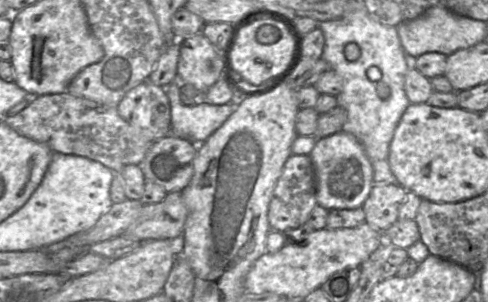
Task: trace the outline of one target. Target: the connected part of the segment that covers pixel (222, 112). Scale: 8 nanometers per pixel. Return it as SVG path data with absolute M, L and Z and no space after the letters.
M175 78L164 88L170 104L170 134L188 139L195 144L204 142L236 108L236 105L231 103L211 104L204 98L195 105L186 106L181 102L181 94Z

